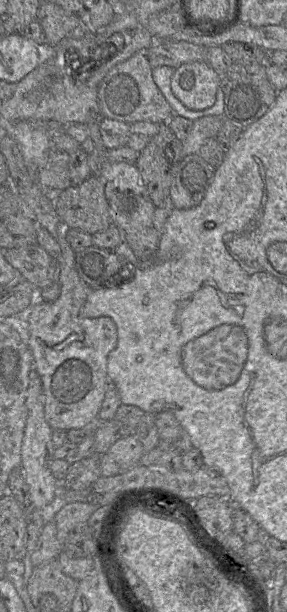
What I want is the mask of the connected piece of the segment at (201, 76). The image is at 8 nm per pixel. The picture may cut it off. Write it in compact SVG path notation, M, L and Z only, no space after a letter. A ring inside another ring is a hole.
M206 61L184 63L174 70L171 90L190 110L210 108L216 101L220 76Z

